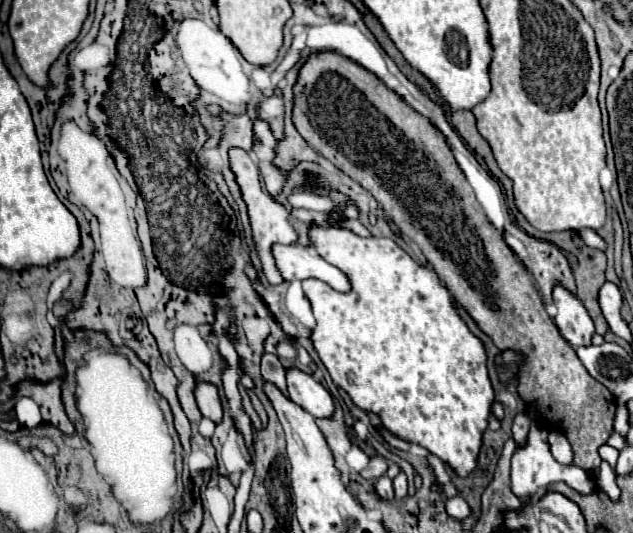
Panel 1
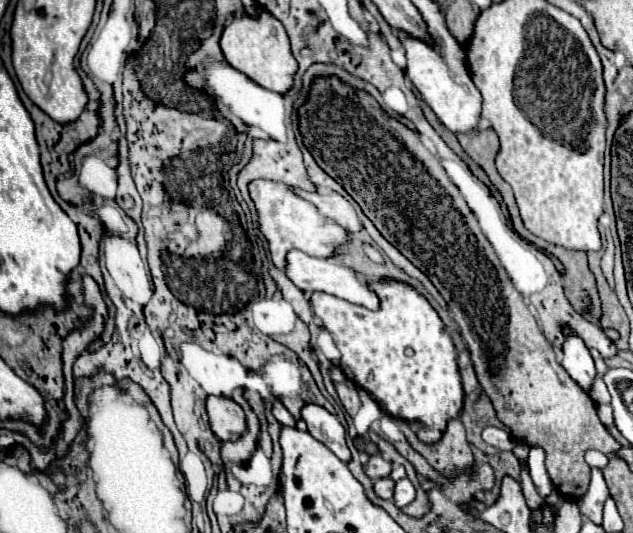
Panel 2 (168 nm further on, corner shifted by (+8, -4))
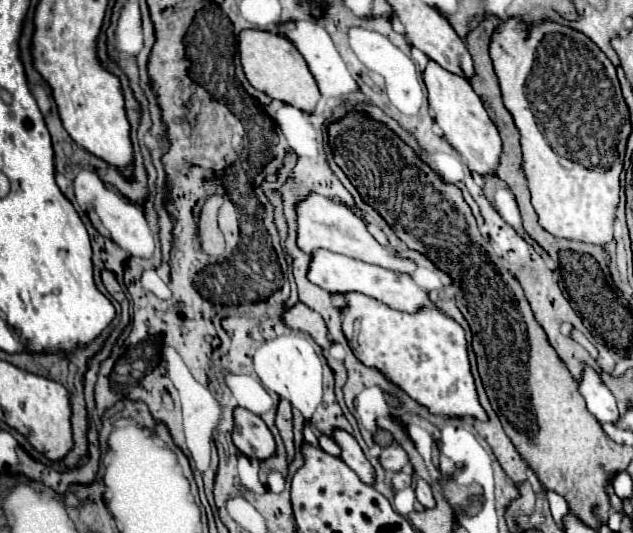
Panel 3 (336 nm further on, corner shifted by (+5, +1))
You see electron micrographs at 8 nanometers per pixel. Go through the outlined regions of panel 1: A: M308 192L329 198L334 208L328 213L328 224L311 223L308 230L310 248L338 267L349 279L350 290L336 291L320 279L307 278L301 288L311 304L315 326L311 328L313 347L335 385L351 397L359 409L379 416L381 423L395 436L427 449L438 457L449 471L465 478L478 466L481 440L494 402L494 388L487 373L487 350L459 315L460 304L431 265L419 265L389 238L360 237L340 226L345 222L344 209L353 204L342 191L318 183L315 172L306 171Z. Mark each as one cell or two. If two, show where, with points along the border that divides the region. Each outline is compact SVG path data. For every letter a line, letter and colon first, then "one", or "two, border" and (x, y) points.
A: one

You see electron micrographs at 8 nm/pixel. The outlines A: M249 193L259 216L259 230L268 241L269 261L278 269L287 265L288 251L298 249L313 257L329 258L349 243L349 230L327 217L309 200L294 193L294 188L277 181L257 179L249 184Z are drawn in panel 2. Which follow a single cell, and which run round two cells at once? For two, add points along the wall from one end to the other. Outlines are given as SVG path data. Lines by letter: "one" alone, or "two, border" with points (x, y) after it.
A: one

